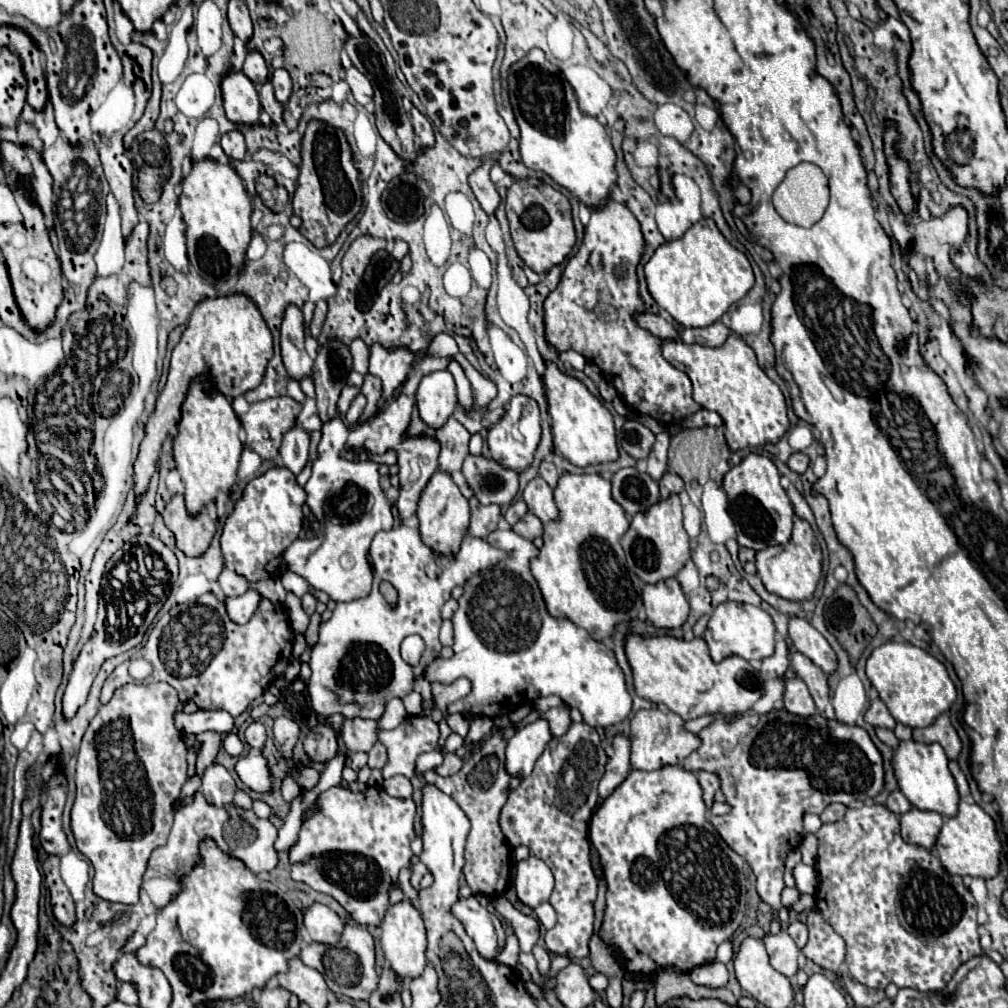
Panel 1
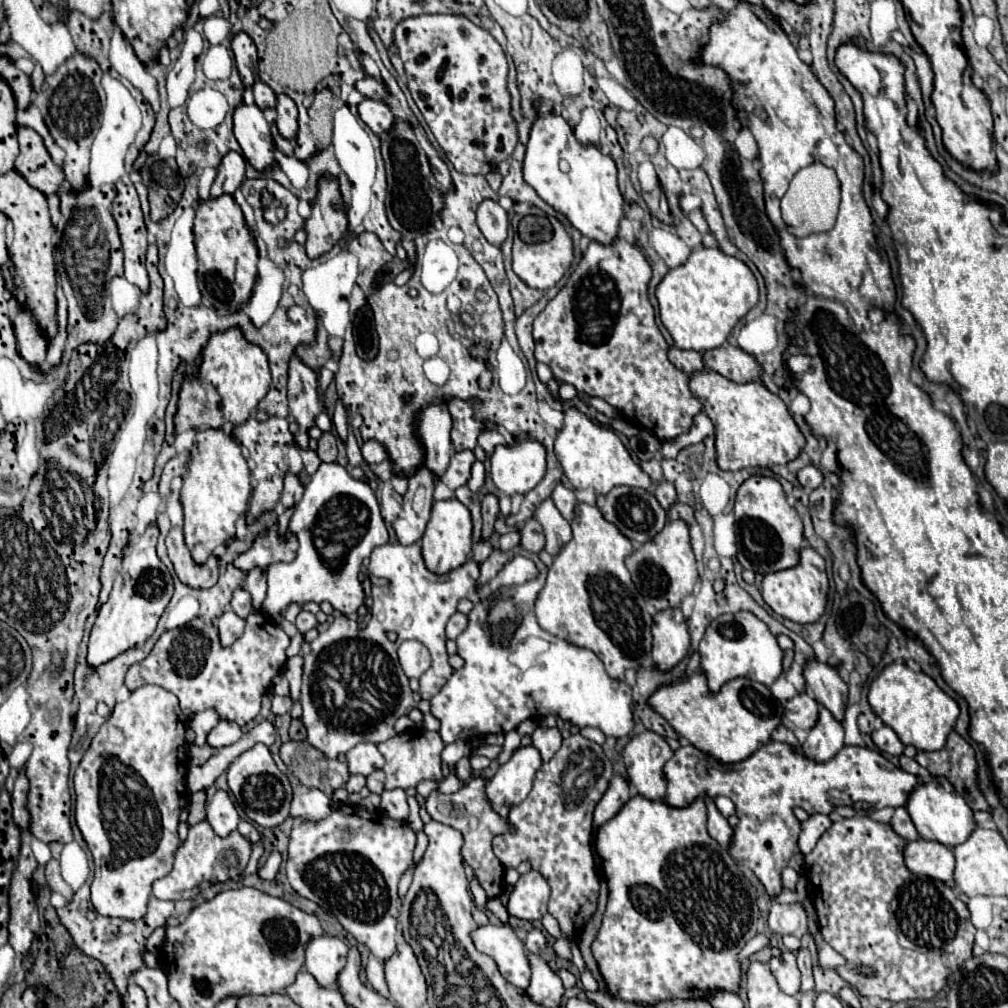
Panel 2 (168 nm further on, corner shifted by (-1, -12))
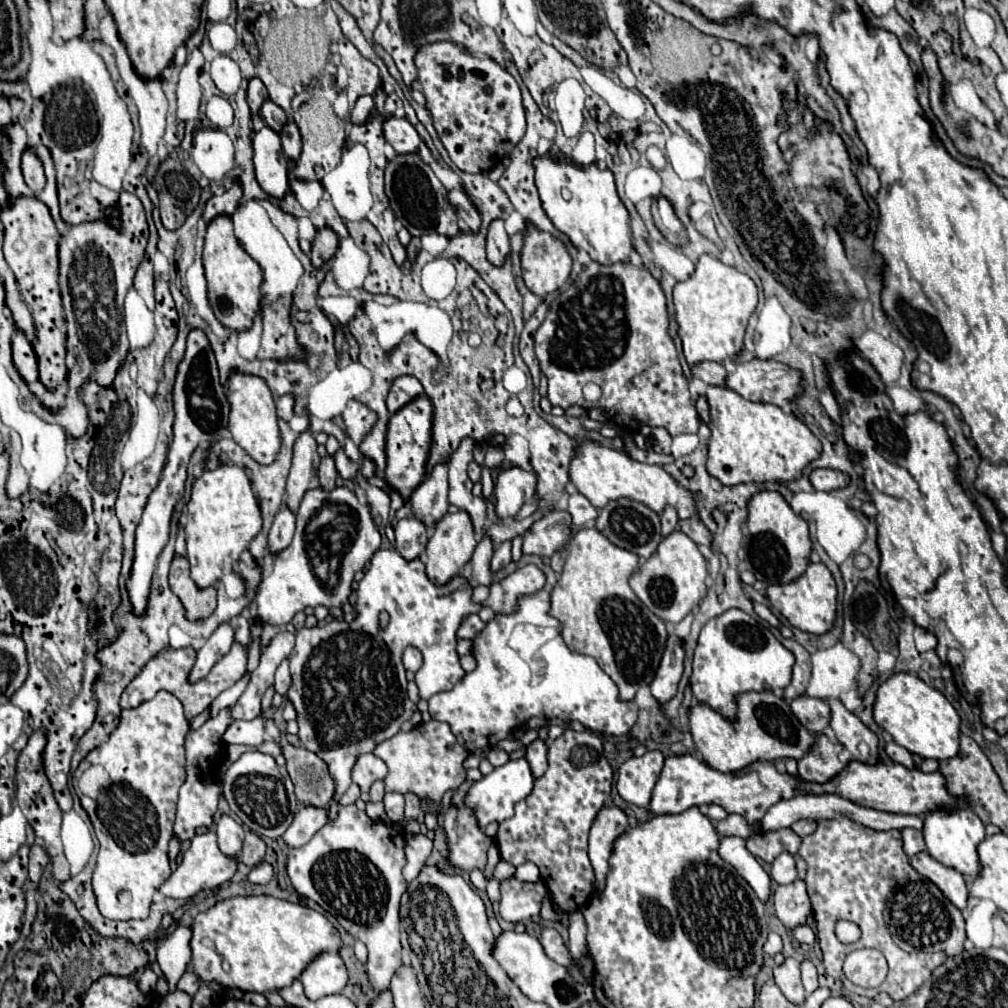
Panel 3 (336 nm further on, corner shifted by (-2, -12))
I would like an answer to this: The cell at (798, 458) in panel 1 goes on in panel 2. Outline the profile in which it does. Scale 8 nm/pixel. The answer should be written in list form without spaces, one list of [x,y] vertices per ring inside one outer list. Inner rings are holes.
[[[805,466],[801,472],[799,472],[799,482],[803,488],[807,490],[815,490],[821,486],[823,482],[823,474],[819,472],[817,466]]]

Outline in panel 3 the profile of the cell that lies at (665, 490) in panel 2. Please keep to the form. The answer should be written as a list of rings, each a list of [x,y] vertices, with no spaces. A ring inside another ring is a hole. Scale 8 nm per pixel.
[[[666,506],[660,518],[662,518],[662,534],[664,534],[664,536],[668,536],[670,532],[676,530],[676,524],[678,524],[678,512],[676,512],[672,506]]]

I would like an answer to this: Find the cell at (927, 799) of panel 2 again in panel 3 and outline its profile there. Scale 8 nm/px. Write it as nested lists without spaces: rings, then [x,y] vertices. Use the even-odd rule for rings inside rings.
[[[936,808],[924,814],[924,828],[922,828],[924,840],[926,840],[926,850],[932,858],[938,862],[956,868],[962,872],[968,880],[974,880],[978,874],[978,854],[976,846],[984,840],[984,824],[980,818],[974,814],[970,808],[958,808],[958,810],[948,810],[948,808]]]

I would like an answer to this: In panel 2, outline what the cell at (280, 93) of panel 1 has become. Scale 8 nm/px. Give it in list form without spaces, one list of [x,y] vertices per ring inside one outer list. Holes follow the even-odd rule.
[[[281,94],[277,96],[277,130],[283,138],[295,138],[297,134],[297,106],[295,102]]]

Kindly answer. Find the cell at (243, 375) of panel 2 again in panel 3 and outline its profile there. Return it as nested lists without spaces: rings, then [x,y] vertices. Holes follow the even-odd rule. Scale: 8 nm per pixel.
[[[234,370],[224,386],[226,400],[230,402],[230,418],[228,430],[232,438],[260,464],[270,464],[280,448],[280,430],[278,430],[278,416],[276,406],[270,394],[270,388],[264,378]]]

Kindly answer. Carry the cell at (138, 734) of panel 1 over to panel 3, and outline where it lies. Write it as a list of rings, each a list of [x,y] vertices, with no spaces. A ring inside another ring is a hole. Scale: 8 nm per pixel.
[[[160,690],[152,700],[142,702],[138,708],[122,710],[120,722],[110,734],[110,738],[90,750],[86,758],[80,762],[78,770],[74,772],[74,788],[76,780],[80,774],[92,766],[92,764],[102,764],[108,774],[110,774],[110,788],[102,790],[98,798],[84,796],[76,790],[80,796],[80,804],[86,810],[94,834],[100,842],[100,852],[98,852],[98,862],[94,870],[94,894],[98,900],[100,914],[110,920],[144,920],[148,918],[148,910],[152,904],[154,892],[160,888],[160,884],[170,878],[170,862],[168,862],[168,842],[174,834],[174,818],[176,818],[176,802],[178,802],[178,790],[186,780],[186,752],[184,752],[184,738],[190,730],[190,724],[184,716],[182,702],[172,696],[166,690]]]

